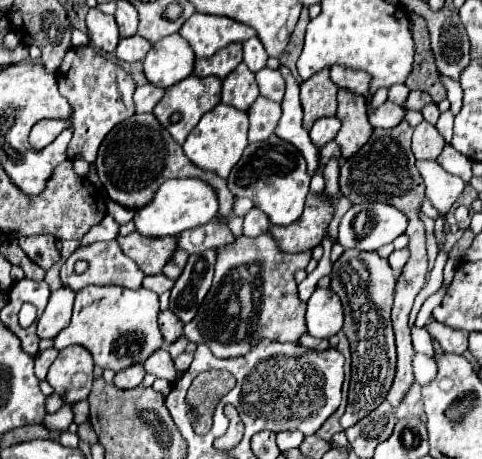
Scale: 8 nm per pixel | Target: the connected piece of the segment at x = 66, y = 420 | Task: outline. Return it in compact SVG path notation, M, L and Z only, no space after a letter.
M63 404L55 414L47 414L45 420L43 420L43 424L45 424L49 430L67 430L71 422L73 422L71 404Z

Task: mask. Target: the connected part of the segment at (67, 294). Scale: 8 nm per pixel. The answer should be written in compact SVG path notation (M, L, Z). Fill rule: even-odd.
M59 288L51 292L49 304L37 322L39 338L55 338L69 322L75 292L71 288Z

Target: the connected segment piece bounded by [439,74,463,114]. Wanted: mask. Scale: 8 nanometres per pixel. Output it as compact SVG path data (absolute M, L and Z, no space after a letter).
M439 74L439 80L445 86L447 100L451 102L451 106L455 108L455 114L457 114L459 108L461 108L461 100L463 100L463 88L461 88L461 84L457 80L449 80L447 76L441 76L441 74Z

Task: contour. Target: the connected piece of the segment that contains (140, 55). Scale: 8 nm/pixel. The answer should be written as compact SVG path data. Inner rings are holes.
M131 36L131 38L123 38L115 50L115 56L119 60L125 60L125 62L137 62L137 60L143 60L145 54L149 52L151 44L141 38L141 36Z

